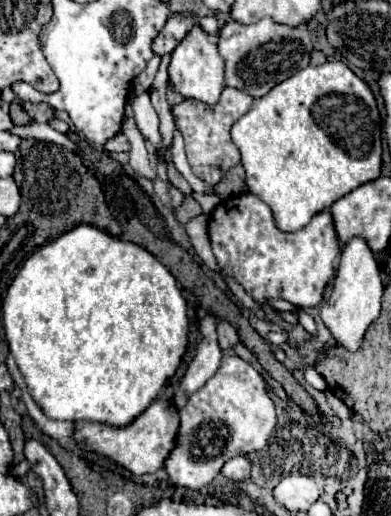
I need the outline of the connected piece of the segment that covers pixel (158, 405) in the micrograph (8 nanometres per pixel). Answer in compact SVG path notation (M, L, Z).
M154 400L130 426L124 428L112 428L98 422L78 422L72 440L80 444L82 450L106 456L110 462L140 476L148 472L158 472L164 466L164 460L174 448L178 426L178 410L168 400Z

